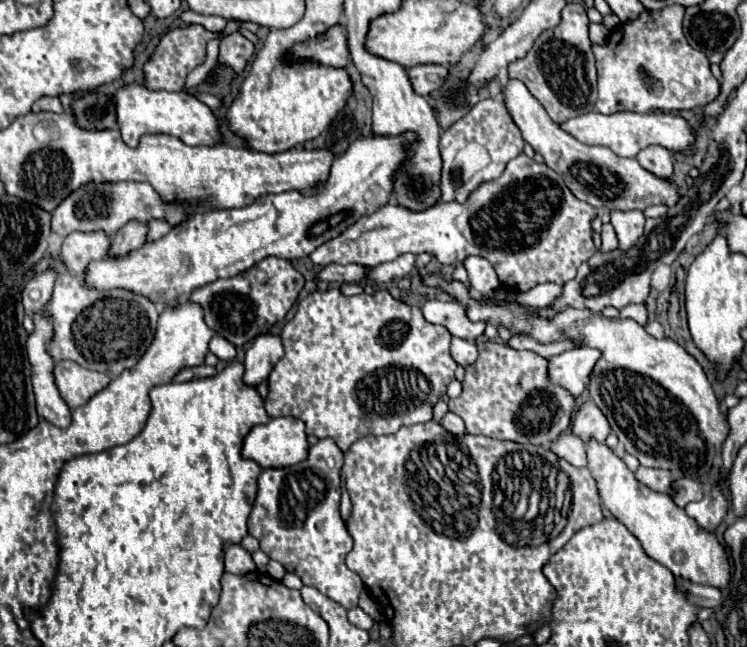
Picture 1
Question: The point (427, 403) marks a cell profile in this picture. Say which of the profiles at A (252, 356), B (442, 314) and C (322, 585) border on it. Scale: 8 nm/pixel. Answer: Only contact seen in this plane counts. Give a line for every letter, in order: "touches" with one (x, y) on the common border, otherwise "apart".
A: touches (280, 358)
B: touches (433, 323)
C: touches (334, 441)

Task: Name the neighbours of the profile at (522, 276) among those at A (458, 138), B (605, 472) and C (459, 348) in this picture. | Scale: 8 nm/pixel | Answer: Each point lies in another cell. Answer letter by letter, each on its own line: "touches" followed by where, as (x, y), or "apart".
A: touches (481, 183)
B: apart
C: apart

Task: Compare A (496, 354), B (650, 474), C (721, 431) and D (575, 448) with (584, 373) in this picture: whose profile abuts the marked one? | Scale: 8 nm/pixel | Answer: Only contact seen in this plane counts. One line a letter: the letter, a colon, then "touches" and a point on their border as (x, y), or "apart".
A: touches (558, 383)
B: apart
C: touches (595, 363)
D: apart

